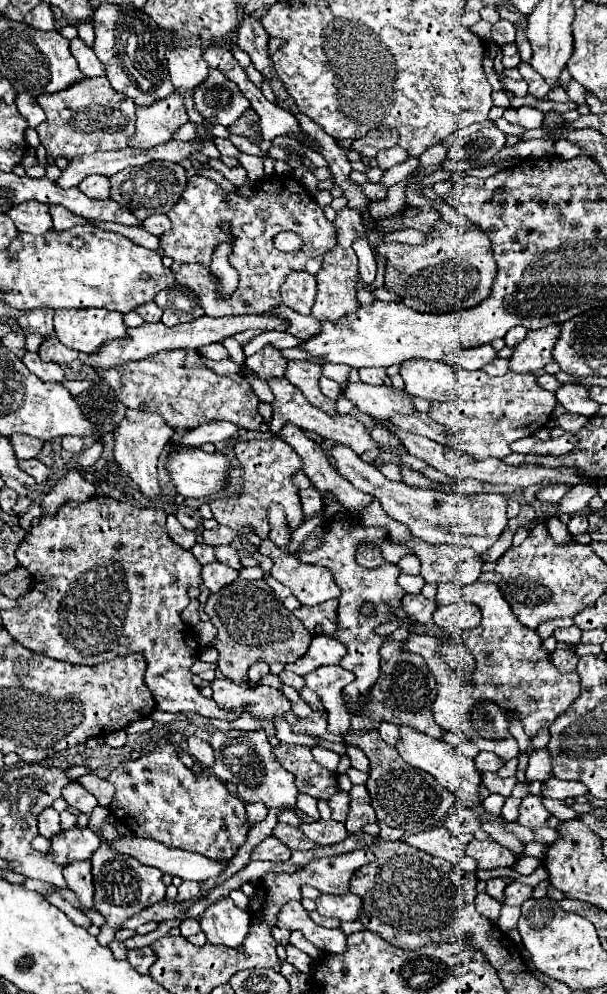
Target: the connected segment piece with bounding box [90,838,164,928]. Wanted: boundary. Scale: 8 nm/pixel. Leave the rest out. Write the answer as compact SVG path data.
M102 838L100 848L92 854L92 876L94 876L94 888L96 888L96 910L106 918L106 926L114 928L144 910L152 898L154 904L164 898L164 882L162 872L154 870L152 866L142 866L142 862L134 862L134 858L126 858L126 854L114 854L110 850L108 840Z

